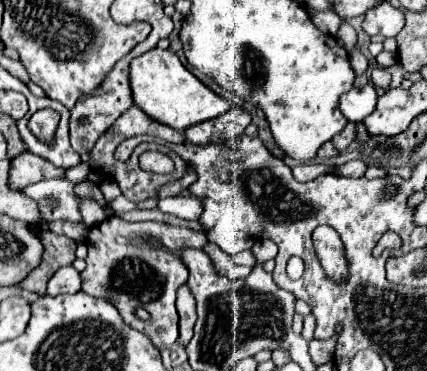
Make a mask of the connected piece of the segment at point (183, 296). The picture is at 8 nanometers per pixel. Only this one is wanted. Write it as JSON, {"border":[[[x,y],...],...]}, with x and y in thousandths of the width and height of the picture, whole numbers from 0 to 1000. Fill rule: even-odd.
{"border":[[[422,771],[417,803],[412,803],[412,830],[422,852],[422,911],[417,927],[436,933],[450,911],[450,884],[459,868],[459,814],[450,809],[450,792],[440,787],[440,771]]]}

